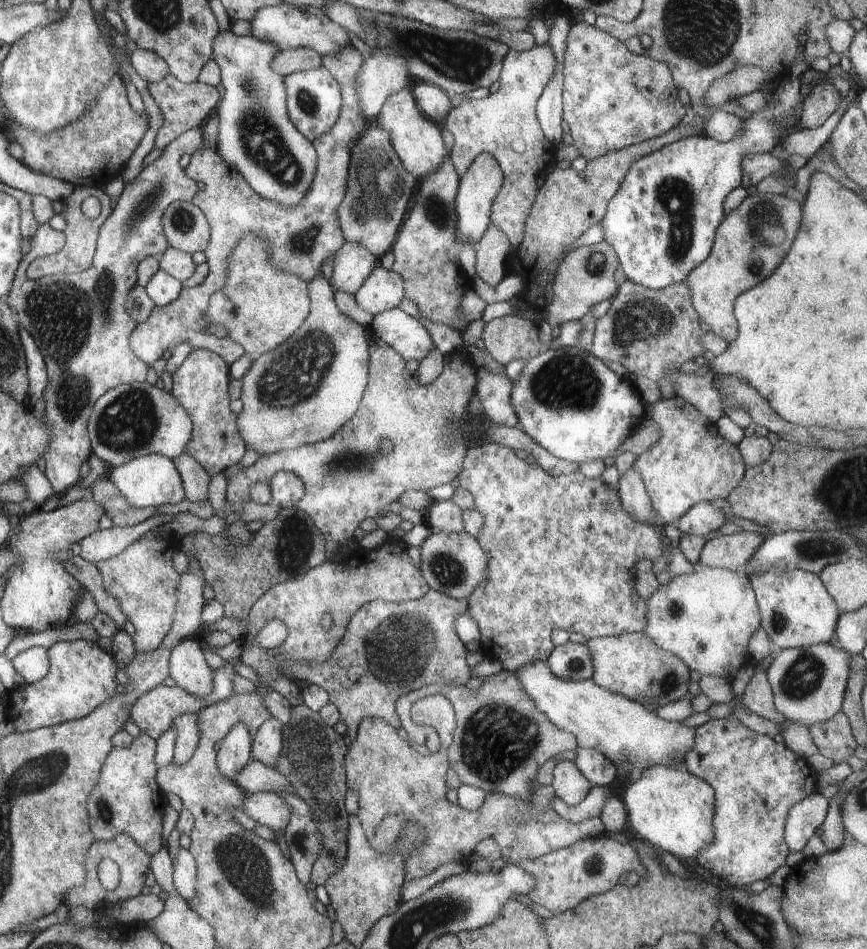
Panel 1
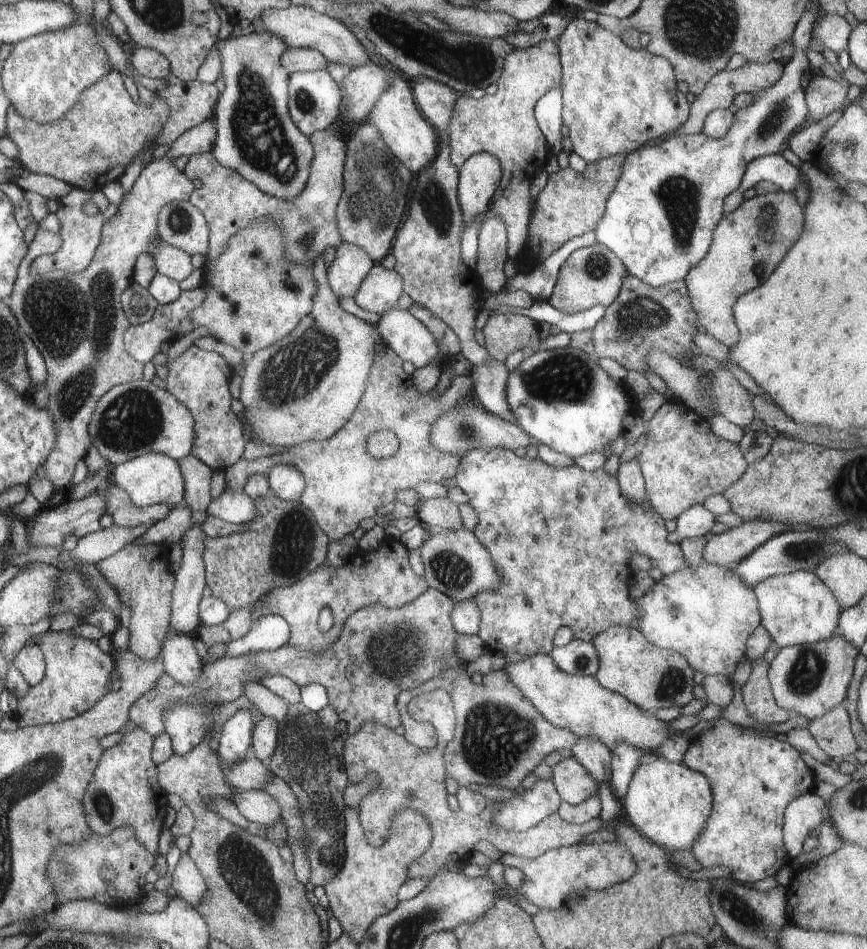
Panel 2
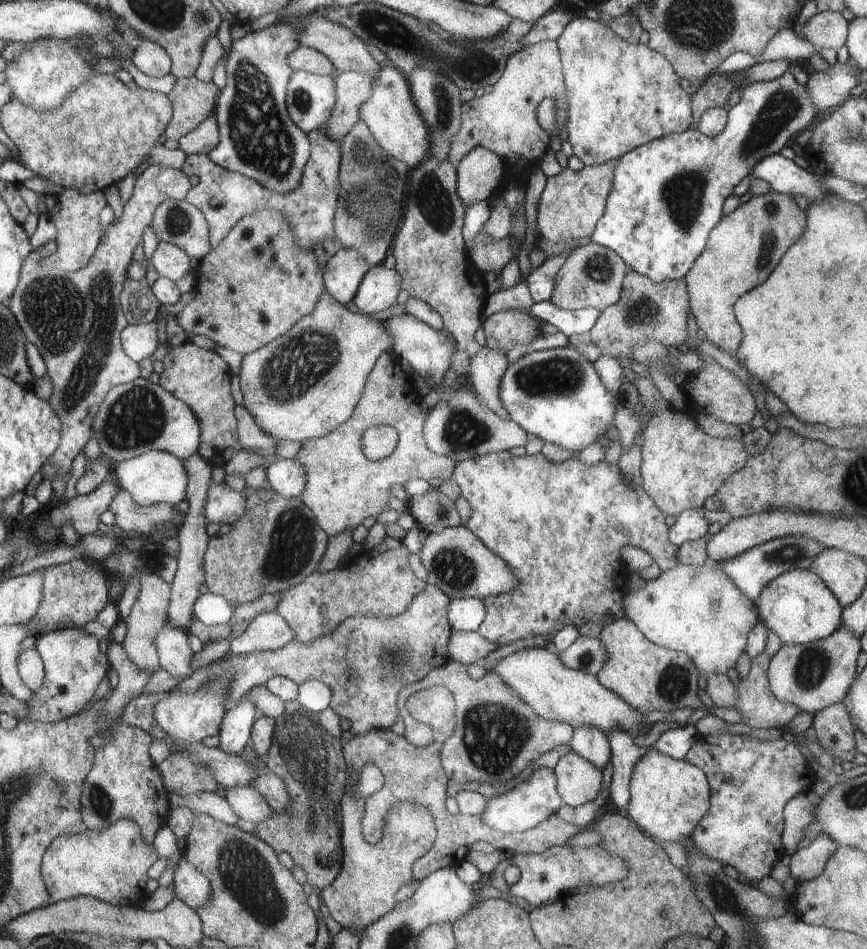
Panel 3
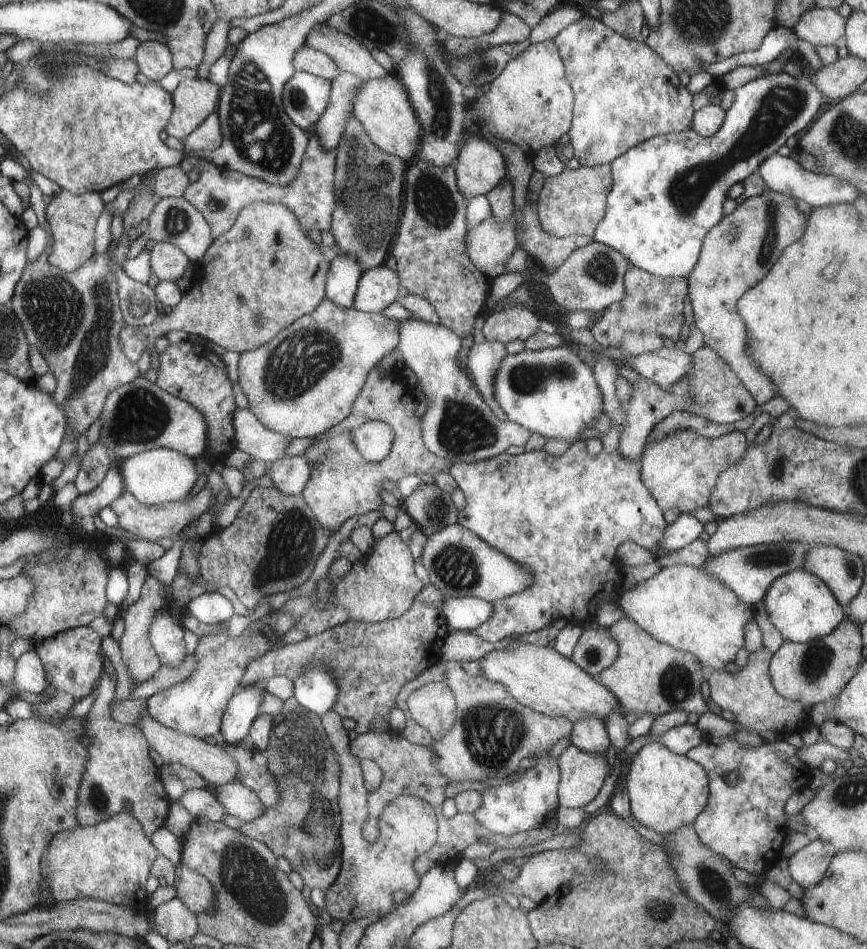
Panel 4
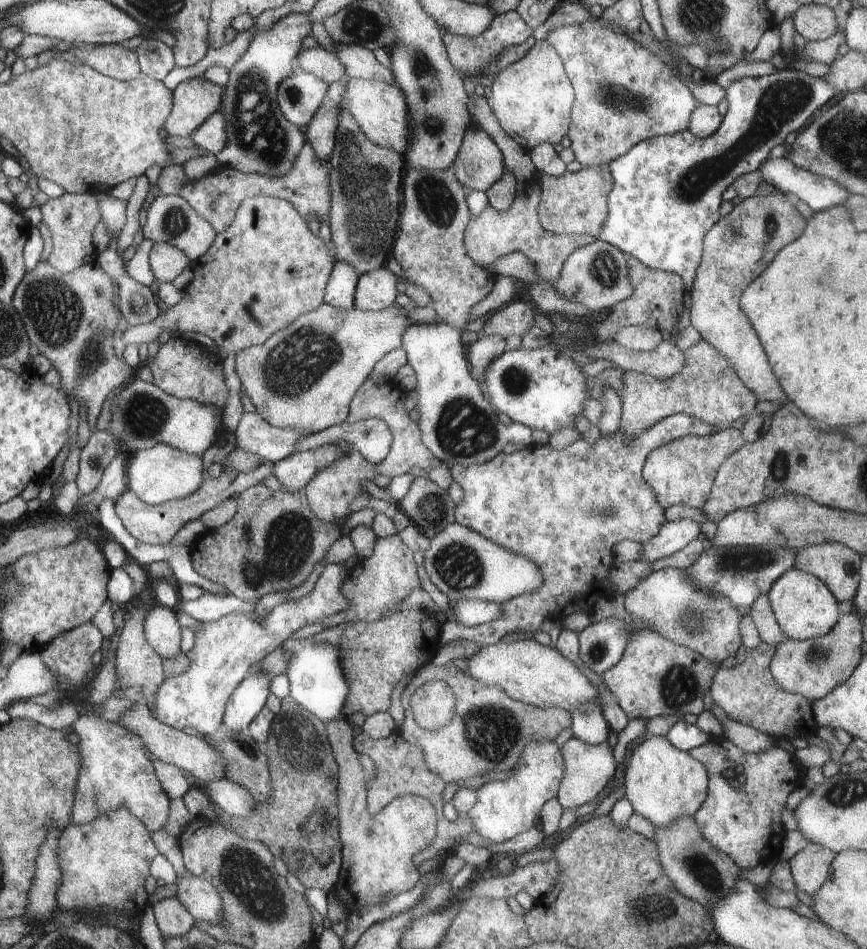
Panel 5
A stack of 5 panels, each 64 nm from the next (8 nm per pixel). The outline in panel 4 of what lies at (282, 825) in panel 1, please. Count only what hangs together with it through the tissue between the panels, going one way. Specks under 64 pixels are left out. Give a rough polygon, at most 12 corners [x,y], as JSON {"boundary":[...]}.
{"boundary":[[243,784],[209,788],[227,814],[259,818],[263,804]]}

